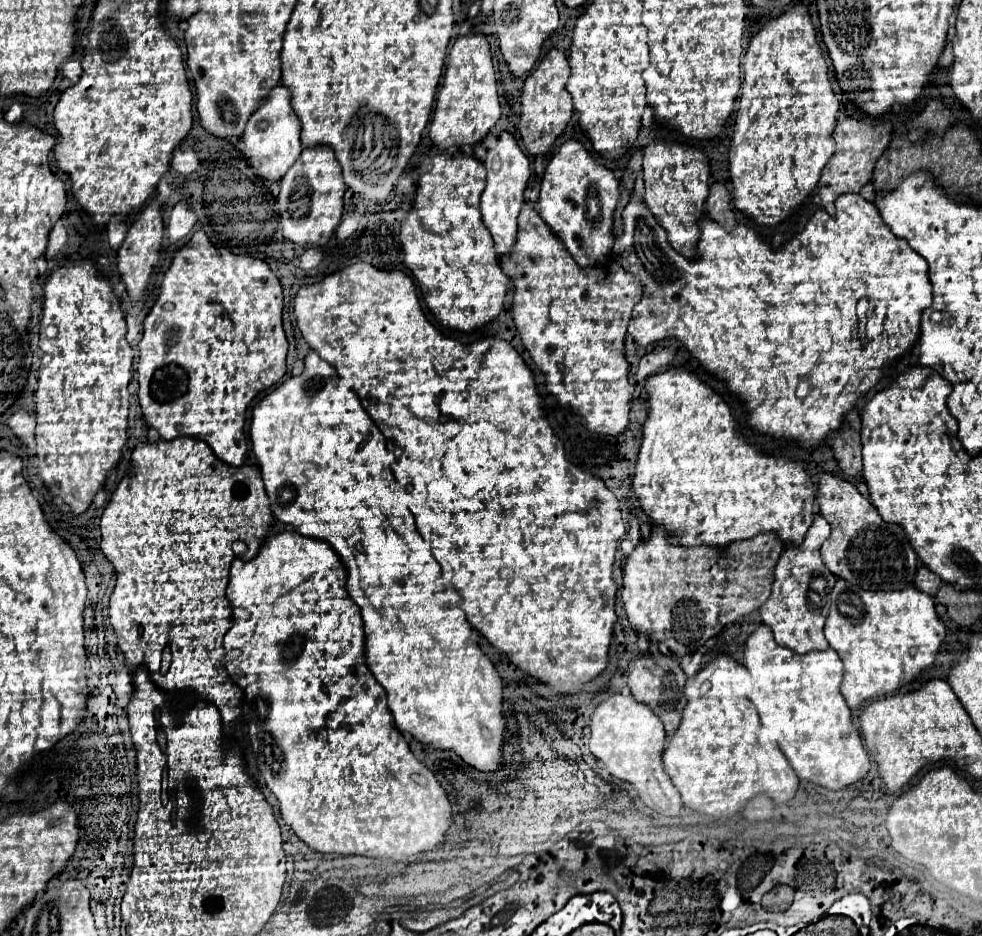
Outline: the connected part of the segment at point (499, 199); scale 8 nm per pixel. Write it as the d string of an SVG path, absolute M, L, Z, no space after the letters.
M505 130L497 138L497 144L487 150L485 168L487 168L487 186L481 194L481 216L483 216L483 224L489 228L489 232L493 236L497 256L503 256L503 254L511 252L511 246L515 244L517 216L519 216L519 210L525 202L523 192L525 192L527 180L531 176L529 158L517 146L513 134Z

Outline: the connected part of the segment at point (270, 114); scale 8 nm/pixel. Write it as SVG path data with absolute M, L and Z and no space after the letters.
M279 84L271 90L269 98L263 98L259 108L251 114L251 118L245 126L245 132L241 136L243 154L251 160L253 170L259 178L279 182L303 150L300 136L301 123L299 118L293 114L293 108L289 106L289 90L285 90Z

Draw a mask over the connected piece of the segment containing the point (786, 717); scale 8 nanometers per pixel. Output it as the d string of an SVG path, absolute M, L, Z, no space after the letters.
M761 624L745 644L745 666L753 678L753 692L751 692L751 702L755 704L761 724L773 732L781 752L793 766L795 774L799 778L805 778L813 784L825 786L829 790L839 790L845 788L869 772L869 756L863 748L859 730L851 722L851 710L845 702L845 698L839 692L841 676L843 676L843 662L835 654L835 650L813 650L809 654L795 654L789 648L779 646L773 640L773 632Z

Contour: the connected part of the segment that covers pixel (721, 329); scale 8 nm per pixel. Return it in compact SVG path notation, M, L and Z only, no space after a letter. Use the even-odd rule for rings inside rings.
M843 194L835 200L835 208L837 214L831 216L829 212L825 212L823 208L819 208L807 222L807 226L803 228L803 232L799 232L791 242L787 242L783 248L773 250L769 242L765 242L755 230L751 230L745 224L737 224L731 230L725 230L719 222L715 222L713 218L709 218L707 214L703 214L699 218L699 230L701 230L701 238L697 242L697 258L685 258L683 254L677 254L677 250L673 250L669 246L665 228L659 226L657 220L653 220L651 210L647 208L647 204L643 200L637 200L635 196L631 196L629 204L623 210L623 236L615 240L613 246L613 260L619 262L625 270L629 270L631 274L635 274L641 284L643 284L643 298L641 302L633 308L633 316L629 322L629 334L633 336L633 340L641 346L653 344L661 338L667 336L675 336L679 338L687 350L705 366L707 372L715 374L717 378L725 380L729 392L737 394L741 400L747 402L747 410L749 410L749 426L763 432L763 434L771 434L775 438L797 438L803 446L807 448L815 448L819 446L821 440L827 438L827 434L831 430L837 430L841 424L841 418L857 404L857 400L861 396L865 396L869 390L873 390L889 372L889 368L895 364L897 358L901 358L917 340L919 336L919 322L921 322L921 312L931 304L931 282L929 282L929 270L927 270L927 262L915 252L911 250L911 246L903 240L897 238L881 220L877 208L873 206L873 202L867 202L863 196L859 194ZM867 296L869 298L869 310L867 310L867 324L865 324L865 344L861 342L861 330L859 330L859 320L855 314L855 306L857 300ZM801 380L809 380L811 382L811 392L805 398L799 398L795 394L797 386L801 390Z

